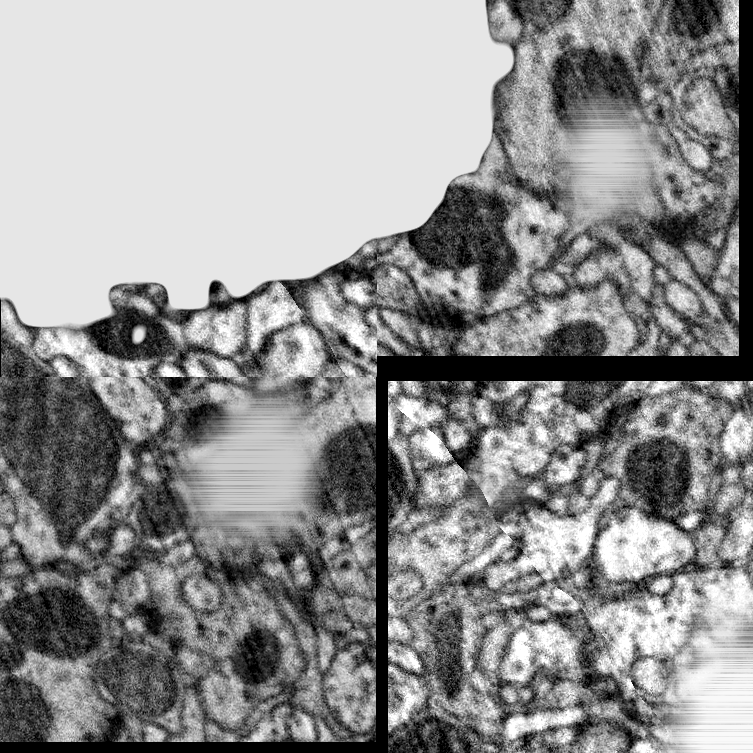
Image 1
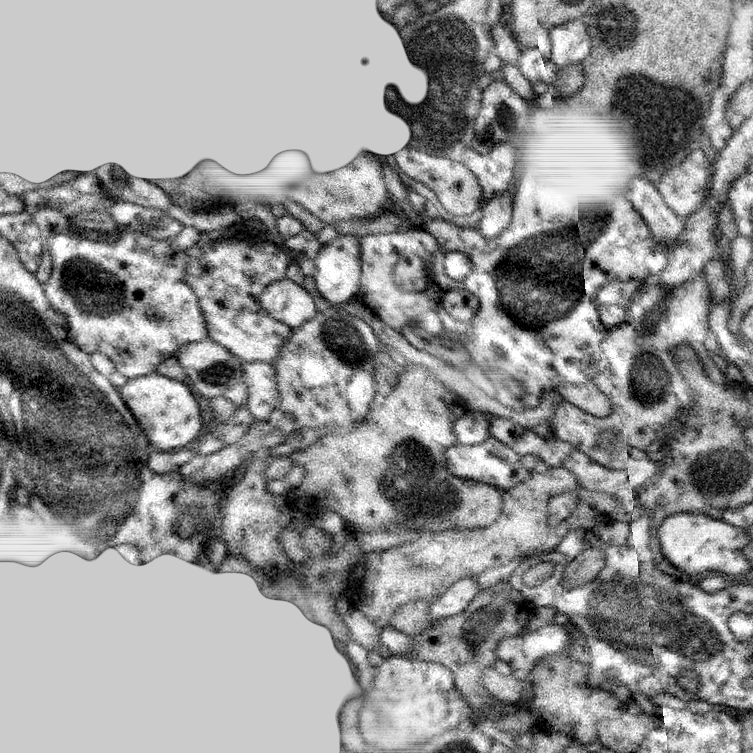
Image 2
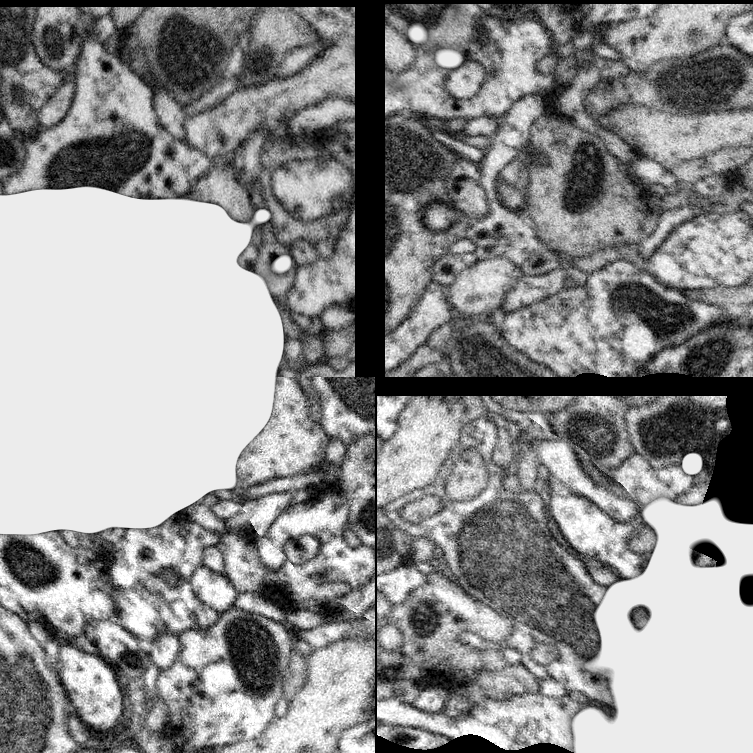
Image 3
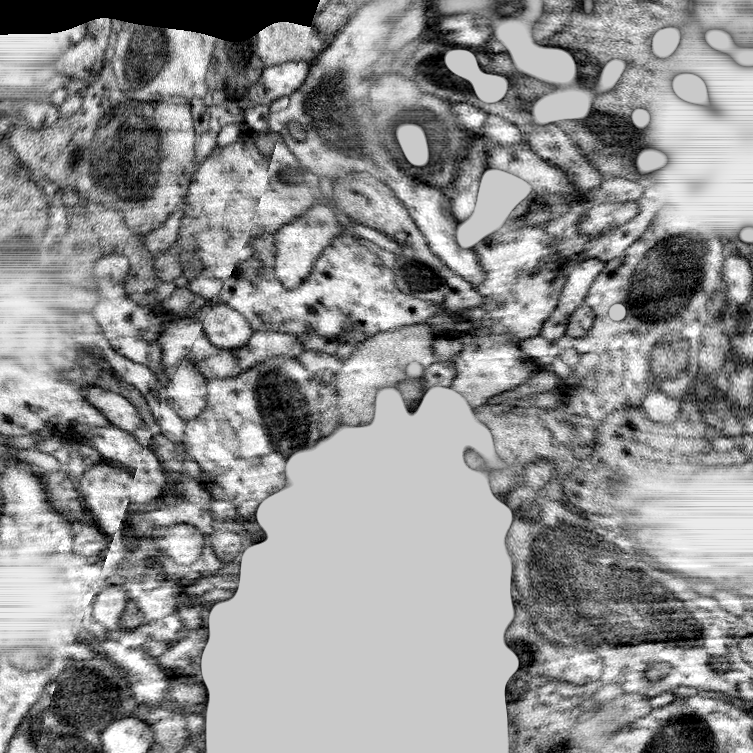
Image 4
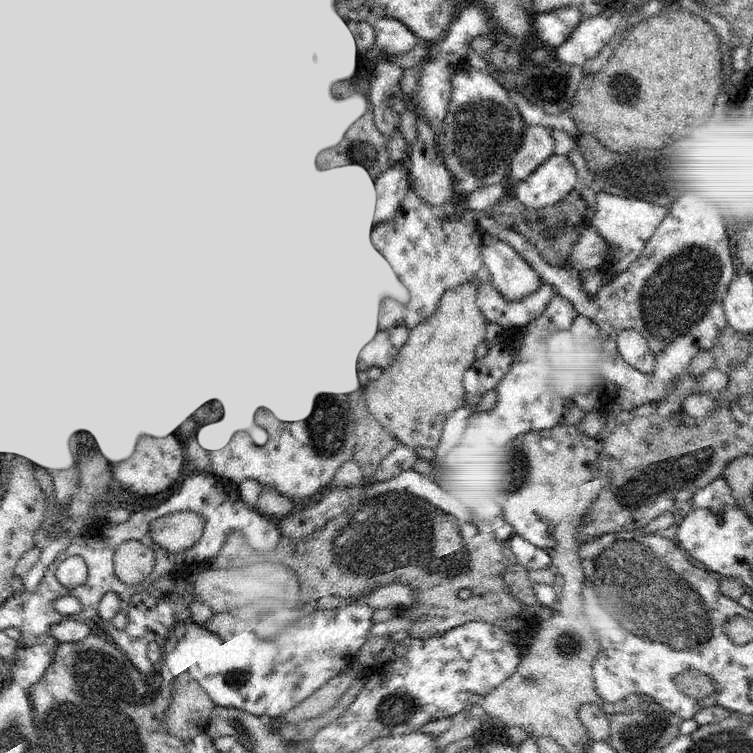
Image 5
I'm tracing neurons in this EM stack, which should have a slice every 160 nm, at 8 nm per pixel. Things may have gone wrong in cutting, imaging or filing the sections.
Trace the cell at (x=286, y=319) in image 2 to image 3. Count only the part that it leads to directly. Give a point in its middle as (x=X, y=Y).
(x=321, y=510)

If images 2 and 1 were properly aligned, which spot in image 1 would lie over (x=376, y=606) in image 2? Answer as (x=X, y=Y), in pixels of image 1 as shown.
(x=339, y=590)

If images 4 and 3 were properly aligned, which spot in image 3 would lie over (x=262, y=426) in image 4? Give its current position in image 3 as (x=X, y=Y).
(x=226, y=679)

